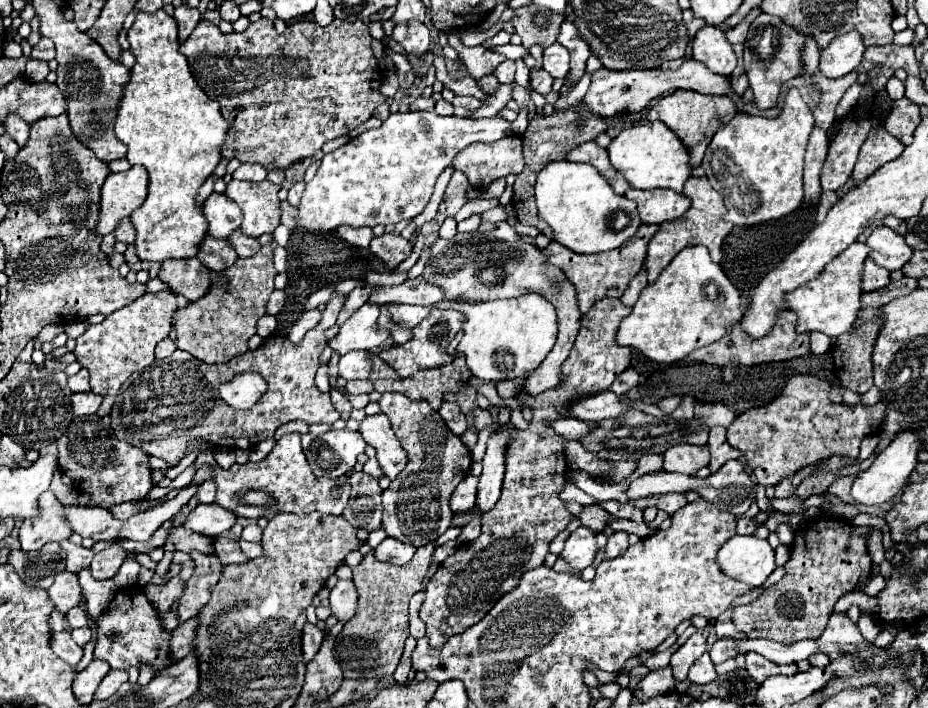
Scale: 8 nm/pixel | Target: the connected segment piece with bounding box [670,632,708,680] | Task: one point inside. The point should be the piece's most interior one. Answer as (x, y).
(695, 646)

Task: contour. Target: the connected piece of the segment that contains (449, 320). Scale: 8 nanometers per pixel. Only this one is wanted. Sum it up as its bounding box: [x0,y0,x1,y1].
[380,310,462,378]

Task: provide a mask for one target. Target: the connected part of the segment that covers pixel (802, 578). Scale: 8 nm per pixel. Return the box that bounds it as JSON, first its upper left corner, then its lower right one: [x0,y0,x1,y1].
[732,516,872,644]

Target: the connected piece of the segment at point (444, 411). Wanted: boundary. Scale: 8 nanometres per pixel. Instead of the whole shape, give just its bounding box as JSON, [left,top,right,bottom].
[440,402,466,436]

